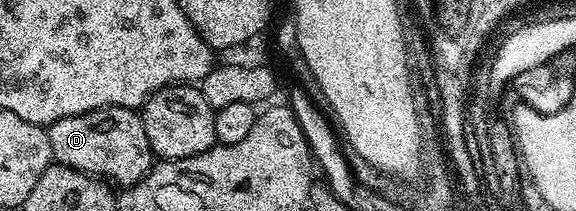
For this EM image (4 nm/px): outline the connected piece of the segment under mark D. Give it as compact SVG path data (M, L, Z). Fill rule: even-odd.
M99 108L97 111L59 119L50 124L46 131L55 163L86 172L89 176L107 178L109 181L120 180L121 189L137 184L154 163L154 153L146 138L143 117L135 109Z

